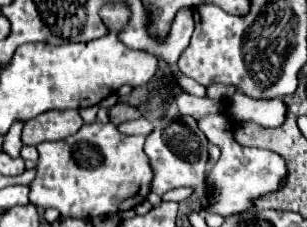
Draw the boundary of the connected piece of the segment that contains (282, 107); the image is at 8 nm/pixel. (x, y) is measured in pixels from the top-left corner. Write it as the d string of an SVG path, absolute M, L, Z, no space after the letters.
M236 91L231 97L232 106L228 108L228 117L235 122L252 122L263 128L277 128L285 122L287 104L281 98L273 100L253 100Z

